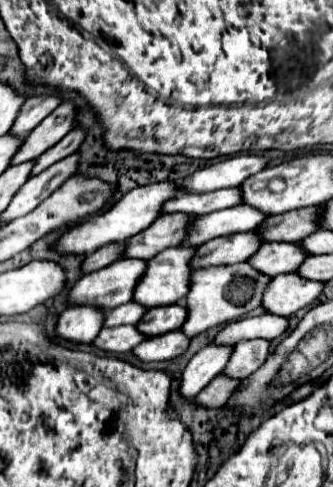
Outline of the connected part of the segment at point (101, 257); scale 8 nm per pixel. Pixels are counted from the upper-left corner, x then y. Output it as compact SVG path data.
M118 242L118 244L108 244L108 246L98 248L96 252L88 254L88 256L84 258L82 266L80 266L82 274L94 272L94 270L98 270L98 268L104 268L104 266L108 266L108 264L116 262L116 260L118 260L116 252L122 252L122 244L120 244L120 242Z

